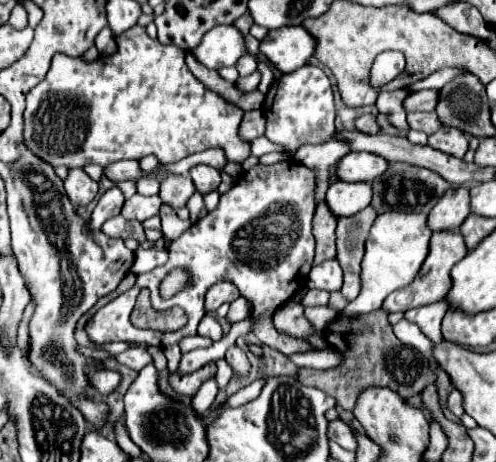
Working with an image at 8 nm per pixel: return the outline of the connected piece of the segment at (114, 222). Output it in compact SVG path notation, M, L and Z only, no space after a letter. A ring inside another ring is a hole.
M112 217L104 223L102 233L106 233L108 237L120 237L120 239L136 239L138 243L146 241L144 229L140 221L128 221L124 217Z

